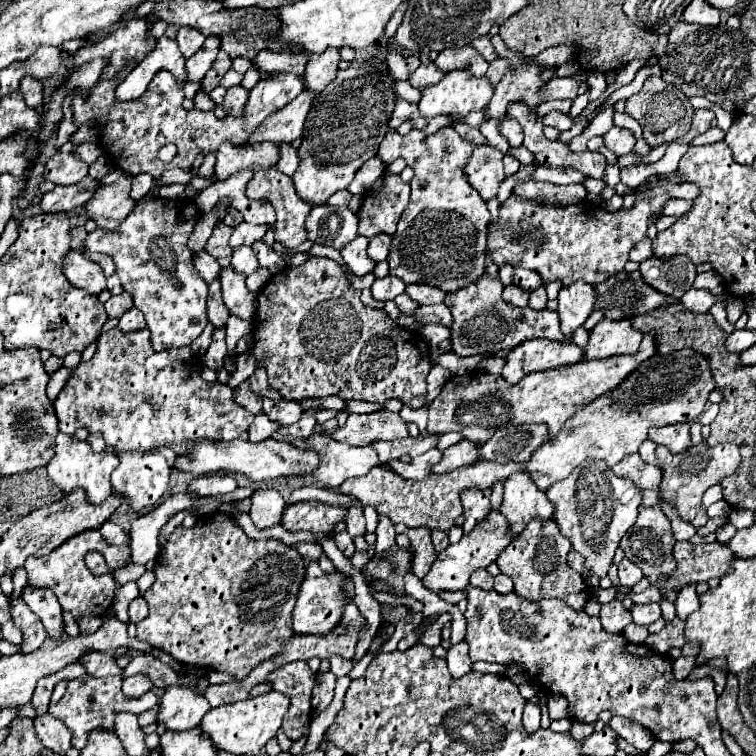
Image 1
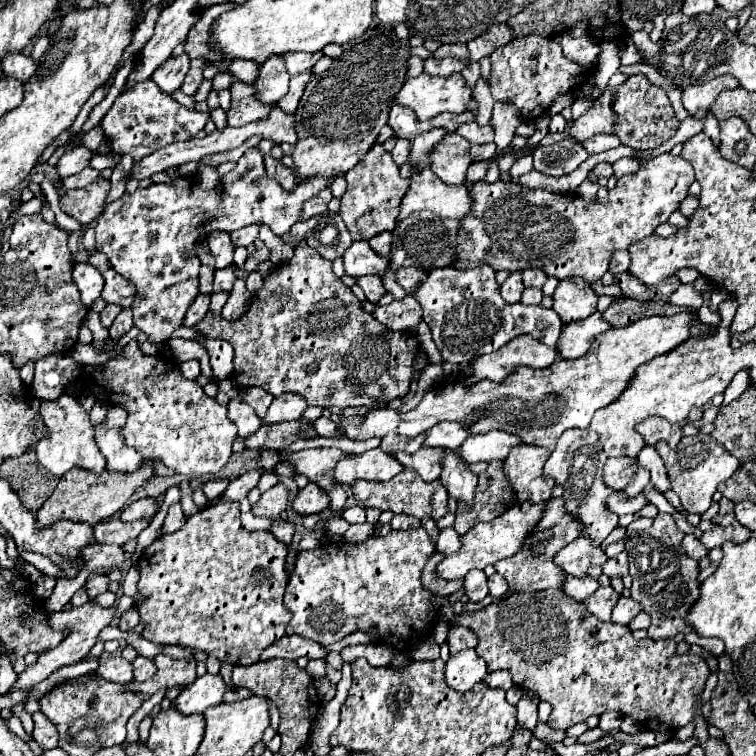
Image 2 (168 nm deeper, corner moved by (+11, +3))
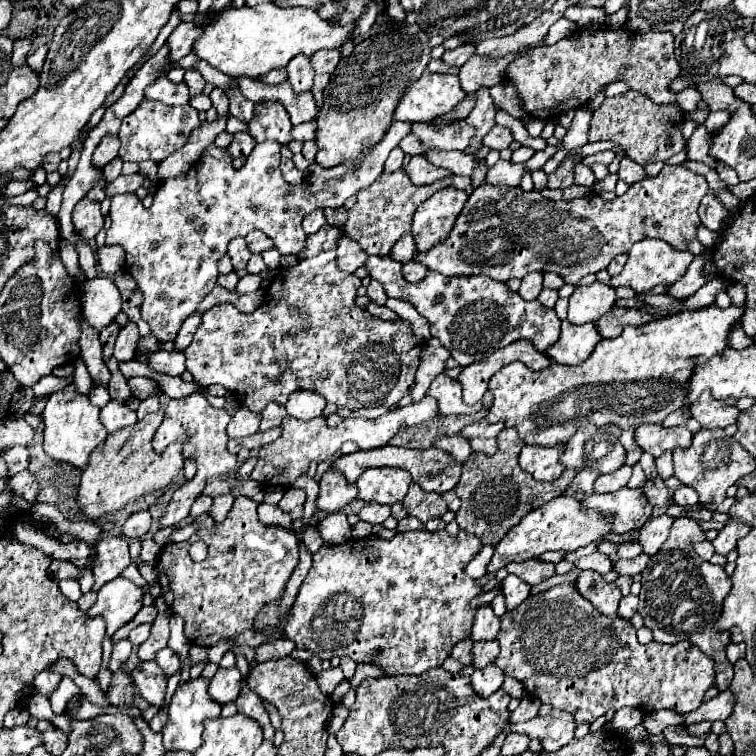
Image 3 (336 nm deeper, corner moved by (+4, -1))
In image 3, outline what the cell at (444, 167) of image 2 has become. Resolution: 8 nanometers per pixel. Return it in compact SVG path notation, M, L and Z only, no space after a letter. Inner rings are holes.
M413 156L409 160L407 166L403 166L405 174L409 176L409 180L417 186L425 186L425 184L433 184L435 180L447 178L451 176L445 168L435 168L433 164L427 164L427 160L423 160L423 156Z

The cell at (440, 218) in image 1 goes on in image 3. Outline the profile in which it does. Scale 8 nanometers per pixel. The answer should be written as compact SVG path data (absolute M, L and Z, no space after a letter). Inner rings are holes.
M445 188L417 208L411 232L419 252L427 252L427 248L433 248L447 238L447 232L451 232L467 198L469 196L463 190Z

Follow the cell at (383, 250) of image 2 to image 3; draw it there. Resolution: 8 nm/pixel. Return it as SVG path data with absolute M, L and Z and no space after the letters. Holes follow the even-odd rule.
M407 232L407 234L403 234L399 240L397 240L397 244L395 244L395 248L391 250L391 258L393 260L397 260L397 262L401 262L401 264L405 264L405 262L409 262L409 260L413 260L413 256L417 254L417 248L415 248L415 240L413 240L413 236Z

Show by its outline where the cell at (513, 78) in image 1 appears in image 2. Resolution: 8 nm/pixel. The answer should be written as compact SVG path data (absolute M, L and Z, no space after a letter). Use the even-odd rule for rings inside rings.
M530 34L526 38L512 40L510 44L496 48L490 54L490 60L490 88L494 100L514 104L526 120L542 116L556 96L566 94L570 88L584 82L584 70L562 54L562 48L554 38Z

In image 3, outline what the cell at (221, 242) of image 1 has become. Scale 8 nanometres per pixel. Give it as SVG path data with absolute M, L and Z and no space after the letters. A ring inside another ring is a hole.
M235 238L235 240L229 242L229 256L231 256L231 262L233 262L235 270L247 268L251 252L249 252L249 248L245 244L245 238Z

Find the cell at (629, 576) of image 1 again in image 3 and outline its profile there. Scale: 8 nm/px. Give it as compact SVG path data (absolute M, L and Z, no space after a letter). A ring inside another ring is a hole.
M641 554L633 560L619 560L615 562L613 570L617 570L619 574L629 574L629 576L635 576L635 574L641 574L649 564L649 556L647 554Z

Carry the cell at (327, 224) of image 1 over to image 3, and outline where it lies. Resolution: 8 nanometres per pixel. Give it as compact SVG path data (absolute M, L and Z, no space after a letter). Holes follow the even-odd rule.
M343 236L343 240L339 240L337 256L339 256L339 260L337 260L339 268L343 272L349 272L349 274L353 274L357 268L361 268L367 260L367 254L349 236Z

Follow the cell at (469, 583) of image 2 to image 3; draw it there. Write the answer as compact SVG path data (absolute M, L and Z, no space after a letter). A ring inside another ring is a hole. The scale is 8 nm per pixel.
M481 606L473 622L473 640L475 642L495 640L495 636L499 634L499 628L501 628L499 618L493 614L491 606Z

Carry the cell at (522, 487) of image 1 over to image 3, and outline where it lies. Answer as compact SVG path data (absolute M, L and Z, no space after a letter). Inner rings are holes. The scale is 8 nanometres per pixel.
M557 444L553 448L549 446L523 446L519 454L519 466L529 472L535 480L541 482L553 482L563 474L563 464L559 462L561 454L565 450L565 444Z

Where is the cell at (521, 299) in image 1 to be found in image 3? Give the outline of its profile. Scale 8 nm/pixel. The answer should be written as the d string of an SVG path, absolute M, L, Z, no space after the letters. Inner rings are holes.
M531 272L523 278L519 296L523 296L523 300L535 300L541 290L543 290L543 272Z

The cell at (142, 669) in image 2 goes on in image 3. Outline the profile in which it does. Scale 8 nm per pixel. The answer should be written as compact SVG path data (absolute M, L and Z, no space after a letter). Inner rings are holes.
M169 646L159 650L157 656L155 656L155 662L165 670L167 676L173 676L179 668L181 668L181 660L179 660L179 654L175 650L171 650Z

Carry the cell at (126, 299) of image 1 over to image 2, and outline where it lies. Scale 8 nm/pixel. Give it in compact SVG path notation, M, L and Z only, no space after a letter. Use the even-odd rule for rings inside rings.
M106 304L106 308L100 312L100 322L102 322L102 326L108 328L120 310L122 310L122 308L118 308L118 304Z

